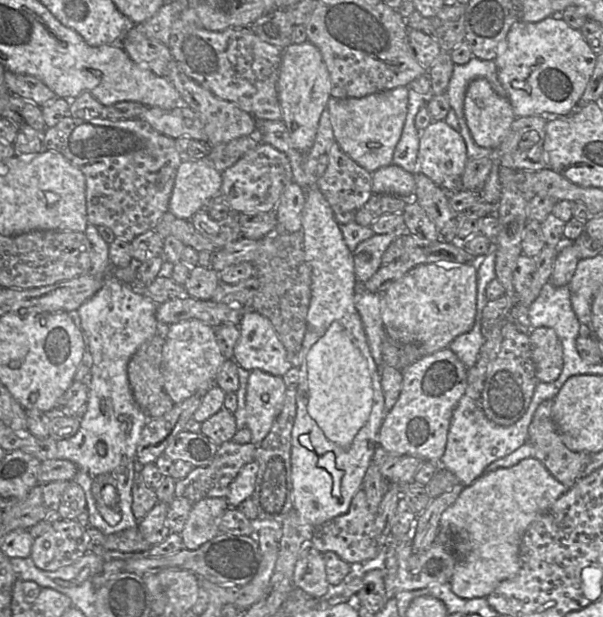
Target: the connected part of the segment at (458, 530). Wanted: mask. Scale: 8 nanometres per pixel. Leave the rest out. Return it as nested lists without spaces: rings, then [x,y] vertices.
[[[536,458],[521,460],[511,467],[483,473],[464,487],[455,502],[441,515],[440,530],[450,536],[456,563],[450,579],[452,592],[460,598],[486,598],[504,580],[513,578],[520,569],[520,545],[526,530],[567,492],[568,488],[555,479]]]

